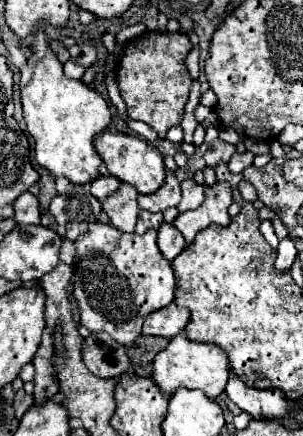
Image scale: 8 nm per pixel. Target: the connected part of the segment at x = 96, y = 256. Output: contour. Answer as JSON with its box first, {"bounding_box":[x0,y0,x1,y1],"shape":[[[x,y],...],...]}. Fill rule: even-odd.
{"bounding_box":[72,223,176,345],"shape":[[[92,223],[88,233],[84,237],[78,237],[74,241],[76,245],[76,257],[72,263],[74,275],[72,275],[72,295],[80,309],[80,325],[84,325],[88,331],[104,331],[112,335],[120,345],[132,345],[142,331],[144,319],[156,311],[166,307],[174,301],[176,291],[176,275],[172,271],[172,265],[162,257],[158,245],[156,245],[156,231],[148,229],[144,235],[136,233],[120,233],[114,225],[108,223]]]}

